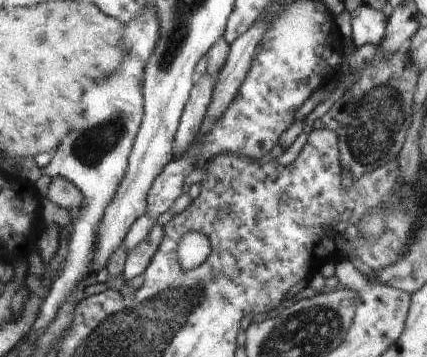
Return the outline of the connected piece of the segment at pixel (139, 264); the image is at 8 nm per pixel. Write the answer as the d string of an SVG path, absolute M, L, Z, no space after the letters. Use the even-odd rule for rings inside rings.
M155 225L143 238L143 241L137 243L137 247L133 251L126 253L123 272L126 280L130 281L133 277L145 273L147 266L151 263L155 253L157 253L161 241L163 241L163 226Z

